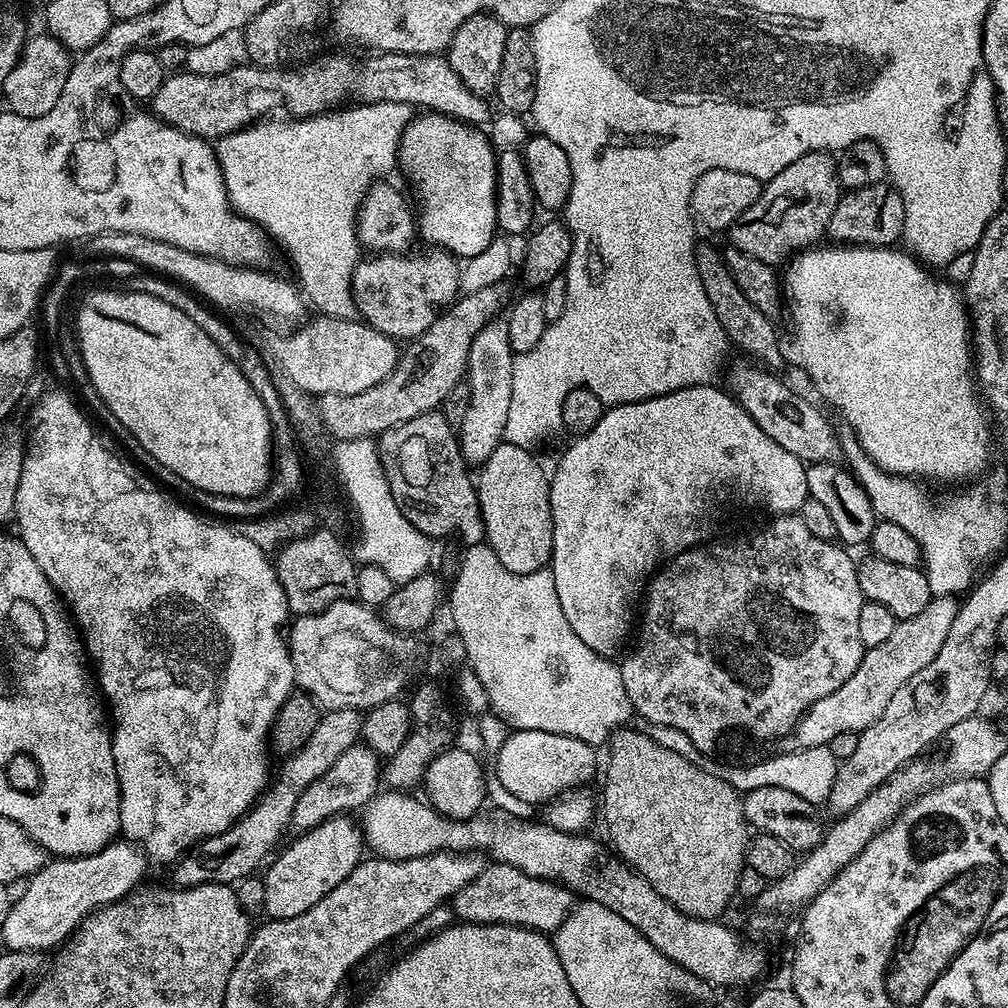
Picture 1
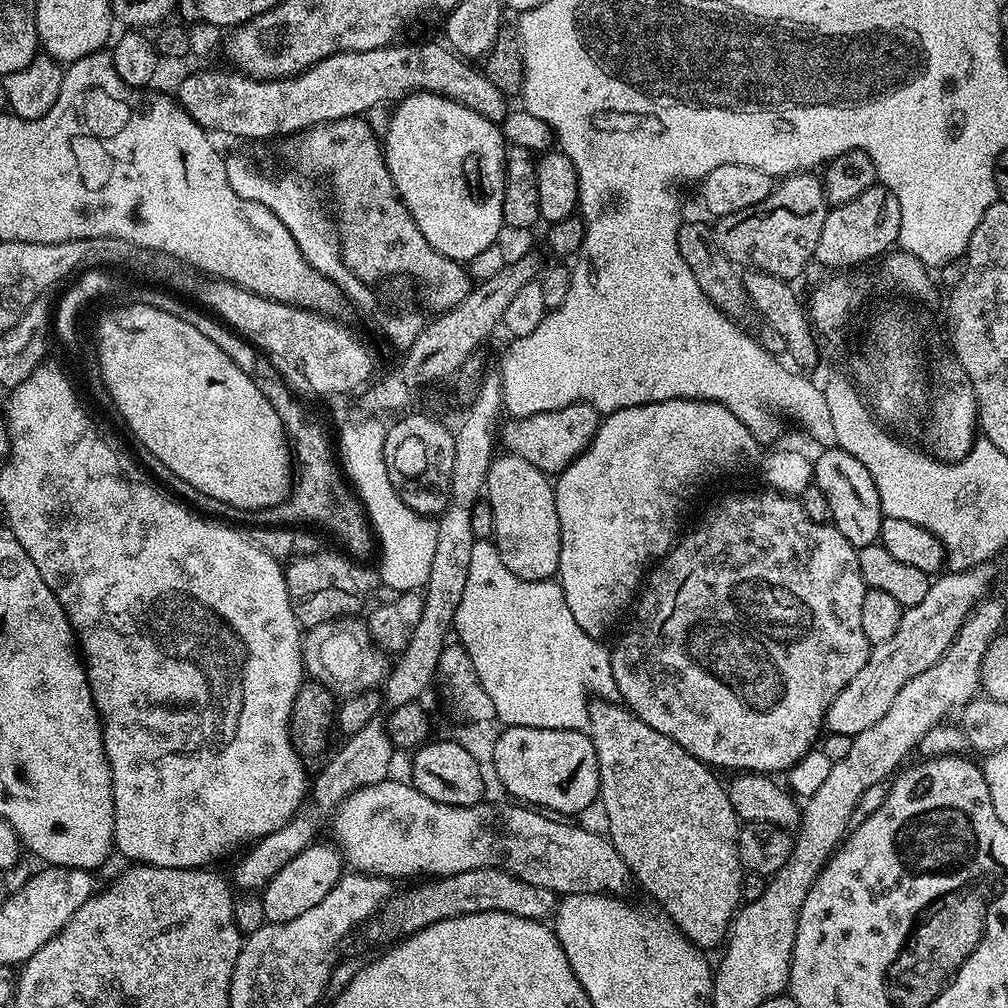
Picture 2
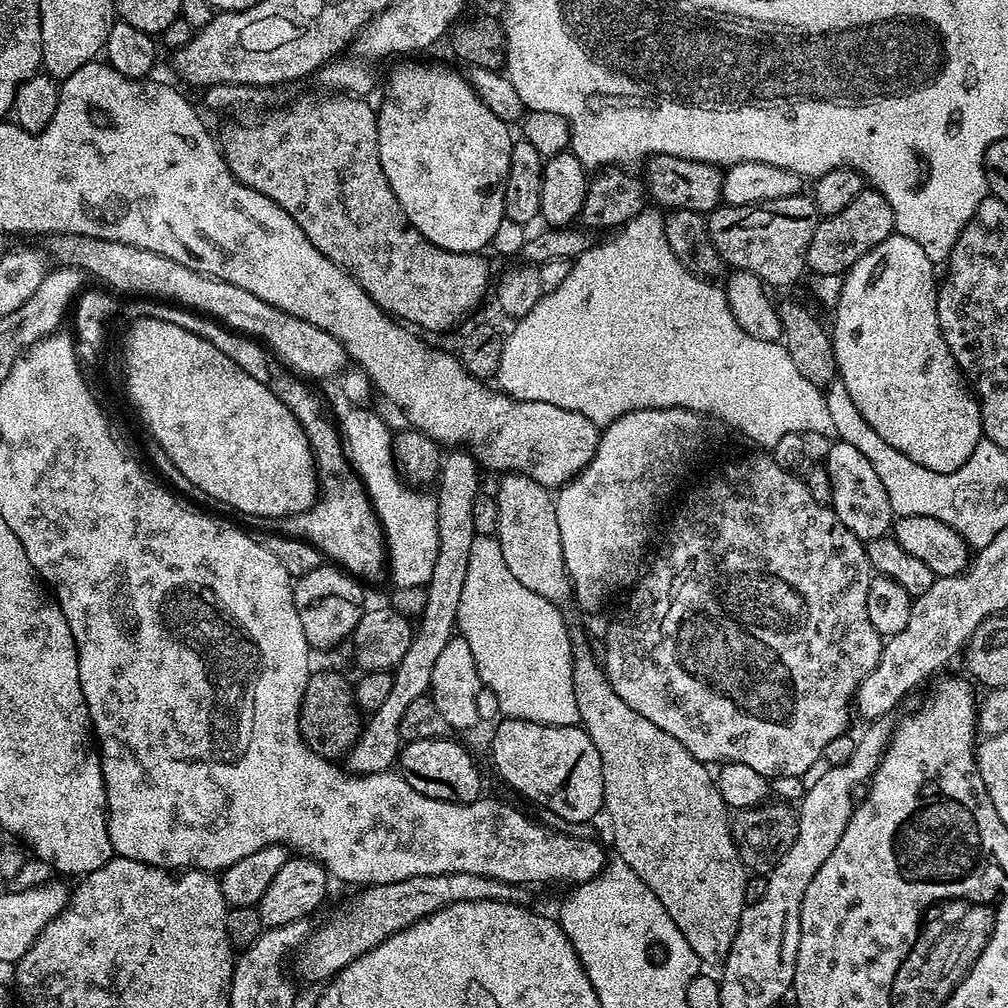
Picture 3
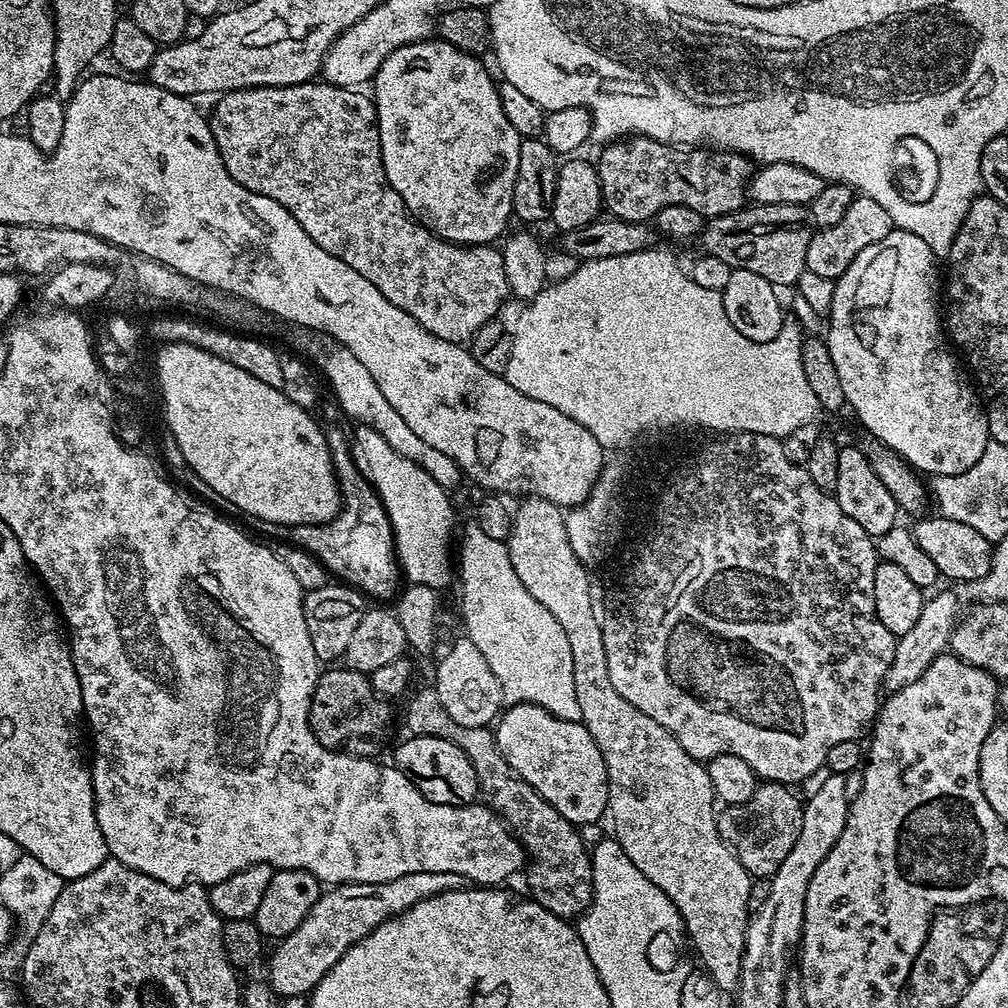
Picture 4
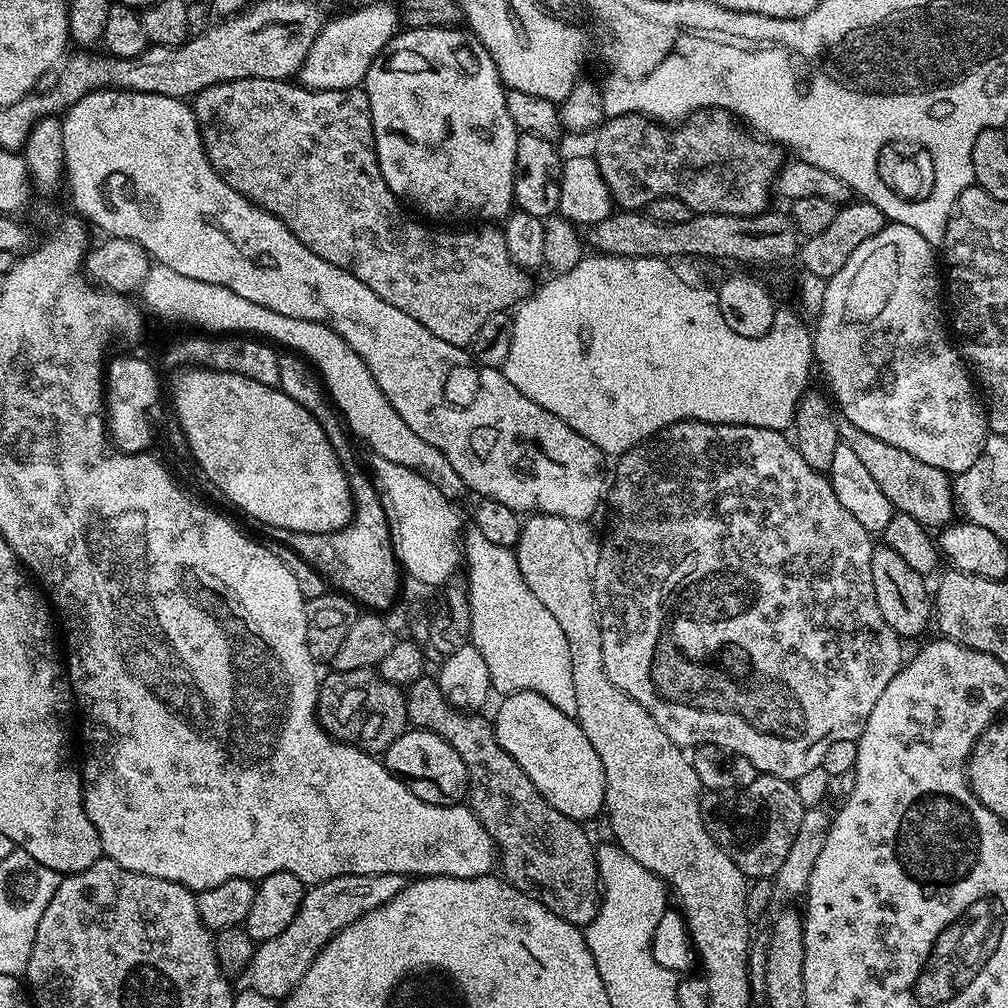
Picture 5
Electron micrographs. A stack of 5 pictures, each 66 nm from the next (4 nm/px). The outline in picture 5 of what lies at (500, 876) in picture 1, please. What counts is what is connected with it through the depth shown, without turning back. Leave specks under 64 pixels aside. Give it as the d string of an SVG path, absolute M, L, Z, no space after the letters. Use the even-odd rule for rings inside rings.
M398 872L390 874L346 874L330 878L321 884L313 884L305 891L298 914L278 938L261 940L256 944L256 953L246 969L247 979L252 979L250 988L274 1001L283 1001L302 982L306 970L314 958L334 936L348 924L353 924L370 910L385 904L404 889L405 877Z

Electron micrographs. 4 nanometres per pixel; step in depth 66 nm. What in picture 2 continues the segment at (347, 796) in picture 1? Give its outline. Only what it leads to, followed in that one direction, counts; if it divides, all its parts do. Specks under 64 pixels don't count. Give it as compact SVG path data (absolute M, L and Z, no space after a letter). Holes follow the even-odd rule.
M383 719L371 720L366 726L362 726L362 730L358 730L343 742L345 744L336 753L333 751L327 757L329 760L325 762L324 769L317 776L315 773L310 784L311 799L292 817L290 823L279 828L274 834L266 834L255 841L245 851L249 852L237 862L236 869L233 870L232 876L230 875L231 883L237 889L263 890L270 882L270 878L274 878L274 874L278 874L278 870L286 866L286 862L298 858L298 854L302 854L302 850L306 850L308 845L317 839L316 828L322 827L323 824L325 827L330 814L335 813L336 807L351 792L389 779L391 772L388 771L392 768L394 745L392 739L388 737L388 729Z

